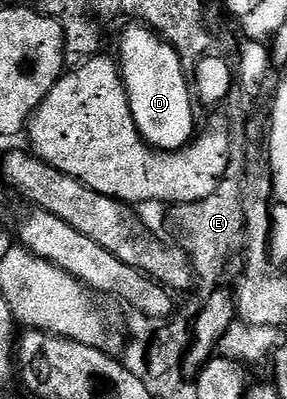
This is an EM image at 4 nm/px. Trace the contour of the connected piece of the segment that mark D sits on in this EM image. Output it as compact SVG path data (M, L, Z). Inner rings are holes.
M130 22L123 28L118 44L118 64L138 132L147 144L158 151L177 152L185 148L196 134L192 104L194 94L189 77L183 72L179 54L147 25Z

